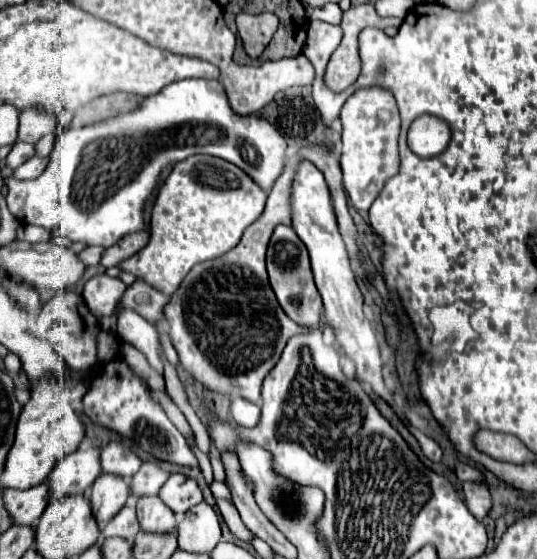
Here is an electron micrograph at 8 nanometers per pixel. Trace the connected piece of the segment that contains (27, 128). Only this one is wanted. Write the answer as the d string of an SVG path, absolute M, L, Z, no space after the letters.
M26 109L20 113L20 125L18 125L18 141L24 143L38 143L44 135L52 133L58 123L66 123L68 115L56 113L48 115L36 109Z

